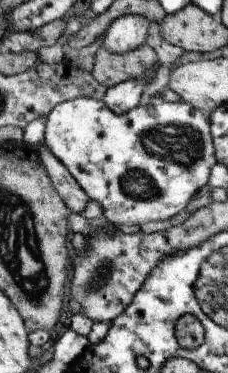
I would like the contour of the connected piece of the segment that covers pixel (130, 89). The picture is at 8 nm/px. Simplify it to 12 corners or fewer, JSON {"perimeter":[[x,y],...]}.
{"perimeter":[[144,78],[107,88],[102,101],[117,114],[139,105]]}

